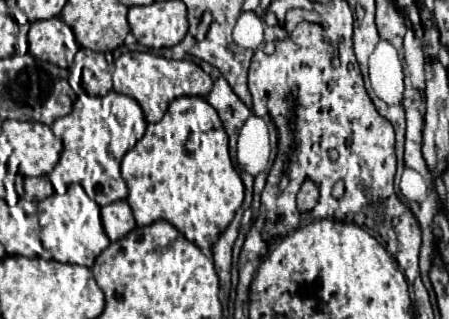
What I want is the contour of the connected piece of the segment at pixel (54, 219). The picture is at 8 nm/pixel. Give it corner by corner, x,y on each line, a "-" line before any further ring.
69,185
67,193
51,195
37,202
37,206
39,225
41,223
39,239
55,261
93,267
95,257
109,247
111,241
101,225
99,205
87,197
81,185

